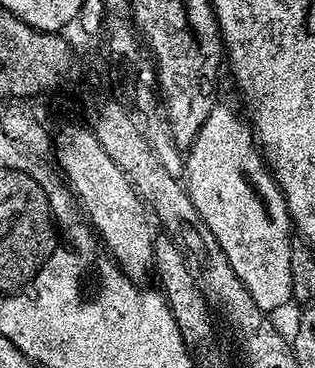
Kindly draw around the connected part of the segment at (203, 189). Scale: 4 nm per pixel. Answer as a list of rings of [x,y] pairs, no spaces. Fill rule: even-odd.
[[[213,105],[210,116],[206,116],[206,124],[202,124],[194,144],[187,147],[186,157],[183,159],[183,173],[188,176],[186,187],[190,200],[198,210],[198,216],[215,236],[218,246],[230,262],[230,267],[254,298],[257,308],[269,312],[280,304],[293,301],[290,256],[294,242],[292,238],[288,239],[288,230],[290,234],[293,225],[292,219],[288,217],[284,193],[280,191],[280,186],[264,161],[263,153],[254,145],[252,127],[241,115],[240,118],[228,106]]]

